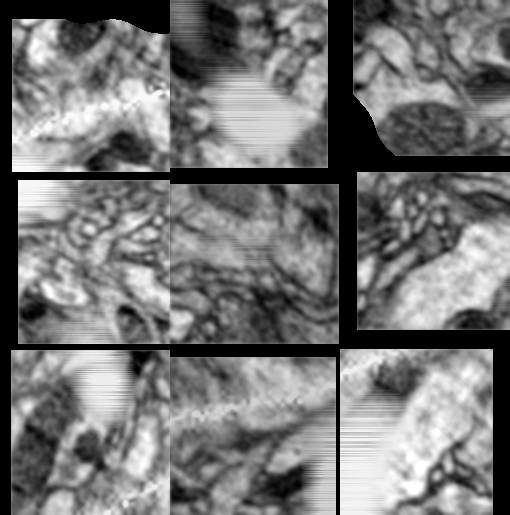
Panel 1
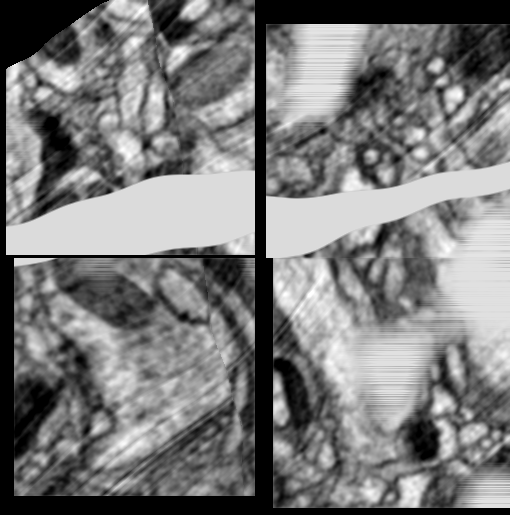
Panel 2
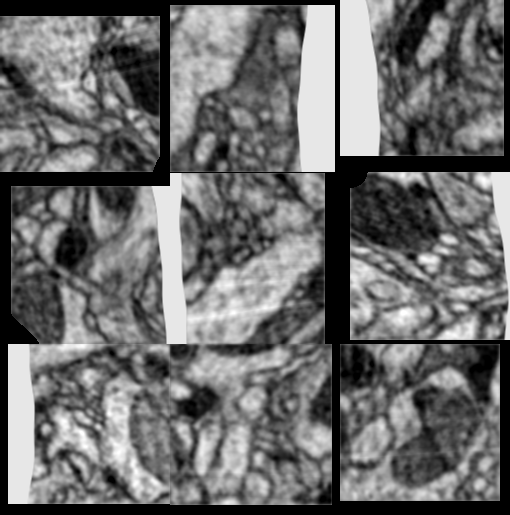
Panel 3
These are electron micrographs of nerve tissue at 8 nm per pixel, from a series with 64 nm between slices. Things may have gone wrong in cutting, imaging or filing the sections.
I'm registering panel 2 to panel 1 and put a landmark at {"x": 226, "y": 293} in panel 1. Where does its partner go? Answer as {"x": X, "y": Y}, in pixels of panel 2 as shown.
{"x": 333, "y": 129}

